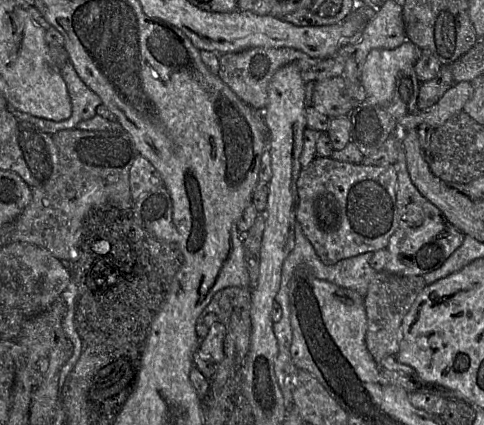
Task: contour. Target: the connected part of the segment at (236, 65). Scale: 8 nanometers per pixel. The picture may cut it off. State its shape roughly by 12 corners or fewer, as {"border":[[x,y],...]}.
{"border":[[293,48],[220,54],[218,77],[263,110],[277,70],[320,60]]}

